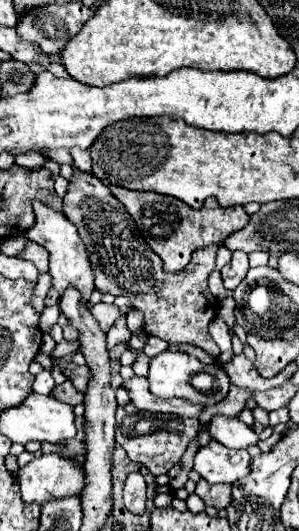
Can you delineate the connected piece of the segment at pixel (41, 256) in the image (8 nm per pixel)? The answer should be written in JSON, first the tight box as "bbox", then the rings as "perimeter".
{"bbox":[17,242,49,272],"perimeter":[[[27,242],[25,248],[17,254],[17,258],[23,258],[23,260],[29,260],[35,264],[35,268],[39,272],[47,272],[47,264],[49,264],[49,252],[45,252],[45,248],[41,248],[39,244],[33,244],[33,242]]]}

